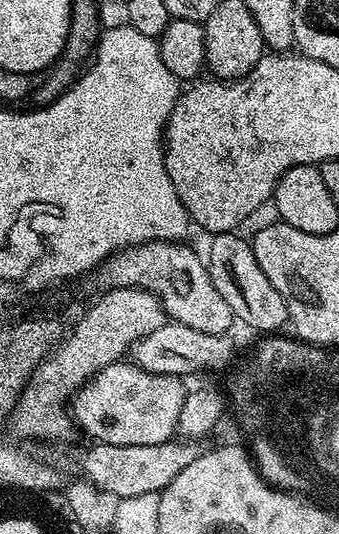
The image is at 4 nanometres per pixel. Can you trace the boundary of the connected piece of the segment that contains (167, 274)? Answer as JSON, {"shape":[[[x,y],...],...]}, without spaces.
{"shape":[[[152,240],[146,244],[134,244],[132,248],[122,248],[103,261],[99,275],[109,288],[146,288],[148,292],[155,293],[166,317],[174,324],[191,326],[191,330],[199,330],[203,334],[224,336],[230,331],[228,328],[235,324],[231,306],[227,306],[227,302],[223,302],[223,294],[215,290],[215,282],[211,282],[206,261],[202,257],[200,260],[196,250],[187,245],[188,243],[172,240]]]}

